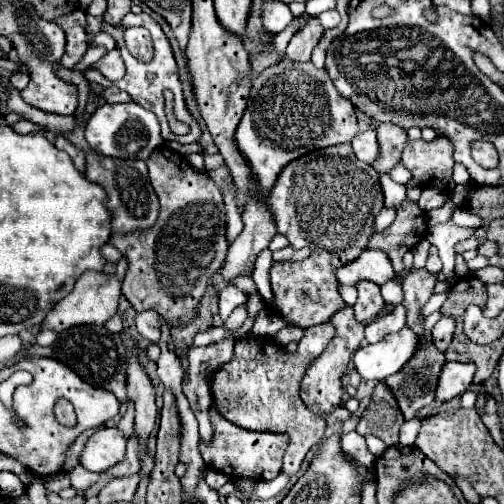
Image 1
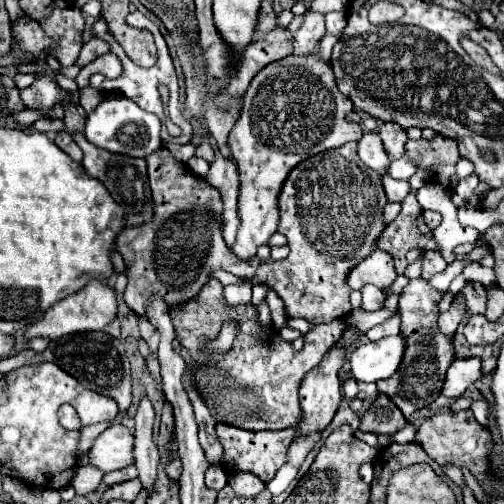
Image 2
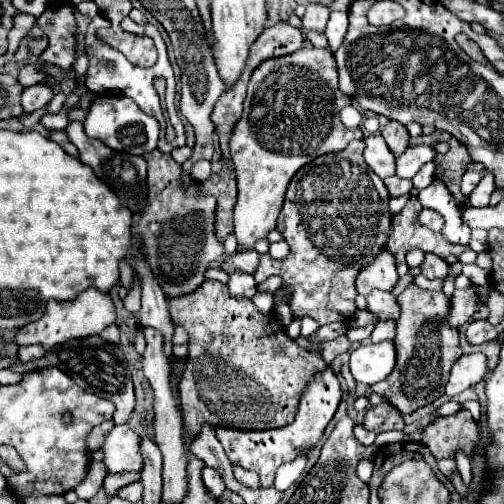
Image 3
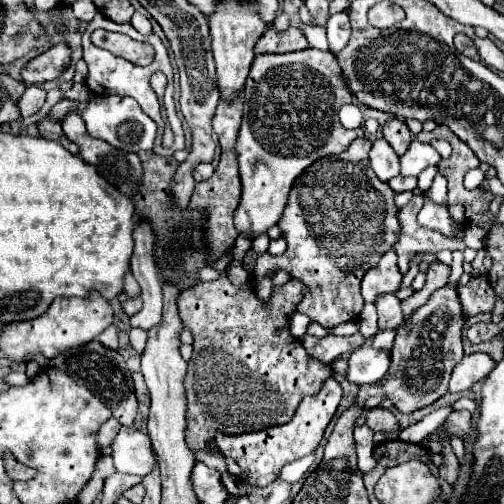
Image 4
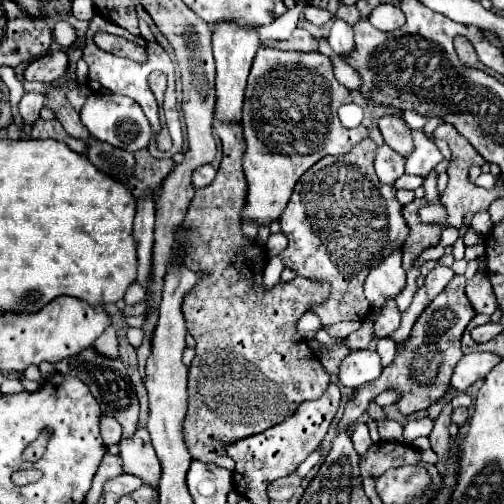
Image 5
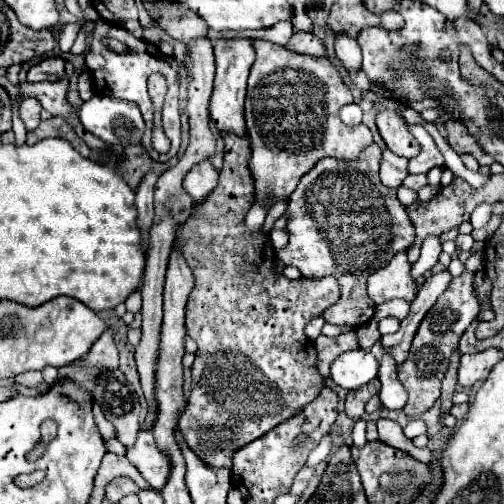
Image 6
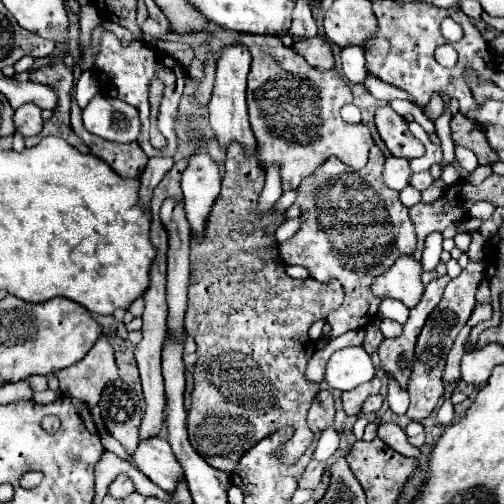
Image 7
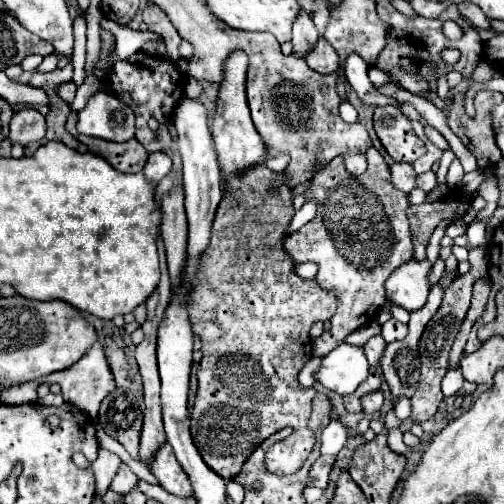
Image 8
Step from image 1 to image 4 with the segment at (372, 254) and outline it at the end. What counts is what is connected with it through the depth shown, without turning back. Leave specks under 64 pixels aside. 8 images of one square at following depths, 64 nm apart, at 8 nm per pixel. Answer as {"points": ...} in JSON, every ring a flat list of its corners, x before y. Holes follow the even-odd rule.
{"points":[[388,250,376,268,370,268,362,278,362,298,366,302,374,302,378,294,396,292,400,288,402,274,396,264,396,252]]}

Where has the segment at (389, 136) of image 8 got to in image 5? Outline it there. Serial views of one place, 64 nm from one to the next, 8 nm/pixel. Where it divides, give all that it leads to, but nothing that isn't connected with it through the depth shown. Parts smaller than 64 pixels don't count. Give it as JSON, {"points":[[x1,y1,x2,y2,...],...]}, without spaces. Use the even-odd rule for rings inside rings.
{"points":[[392,114,392,116,384,116,378,124,382,136,384,136,384,142,396,150,398,154,402,156,408,156,412,150,414,150,414,144,412,144,412,132,408,128,408,124,404,122,404,118,400,114]]}

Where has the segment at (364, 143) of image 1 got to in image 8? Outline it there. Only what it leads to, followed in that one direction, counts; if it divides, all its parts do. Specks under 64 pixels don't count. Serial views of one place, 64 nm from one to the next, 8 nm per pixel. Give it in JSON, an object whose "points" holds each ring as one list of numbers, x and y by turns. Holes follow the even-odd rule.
{"points":[[394,162,390,166,390,180,392,186,402,192,410,192,412,188,416,188,416,172,406,162]]}

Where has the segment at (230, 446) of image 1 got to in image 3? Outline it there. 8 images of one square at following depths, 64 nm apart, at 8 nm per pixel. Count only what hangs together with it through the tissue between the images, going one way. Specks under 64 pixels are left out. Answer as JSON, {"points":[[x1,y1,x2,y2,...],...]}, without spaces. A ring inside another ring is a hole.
{"points":[[332,364,326,366,322,372,314,374,308,382,308,388,304,388,304,394,300,398,300,408,296,414,296,420,288,426,274,428,274,430,232,430,232,428,216,428,216,438,222,442,224,452,228,454,228,460,236,466,242,466,246,470,254,470,260,476,262,486,272,486,276,468,284,462,290,462,296,458,298,448,312,448,320,436,324,434,328,422,332,420,338,404,342,398,340,382,332,370]]}

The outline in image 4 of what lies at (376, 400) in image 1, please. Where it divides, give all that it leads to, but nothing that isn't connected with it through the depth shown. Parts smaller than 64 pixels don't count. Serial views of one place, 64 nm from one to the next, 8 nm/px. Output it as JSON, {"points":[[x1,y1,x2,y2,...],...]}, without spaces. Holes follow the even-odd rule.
{"points":[[376,406,376,408,368,410,366,426,368,426,368,428,372,428,374,432,384,432,384,434,394,432,394,430,398,430,398,428,400,428,400,424,398,424,396,416,394,416,390,410,382,408,382,406]]}

